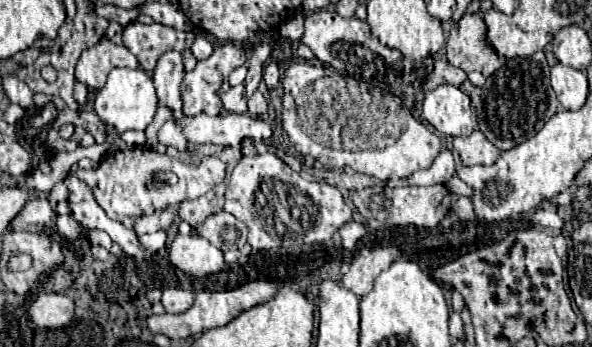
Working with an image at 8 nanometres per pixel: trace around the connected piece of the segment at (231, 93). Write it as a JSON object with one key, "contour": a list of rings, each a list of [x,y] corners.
{"contour":[[[235,86],[235,88],[229,88],[223,96],[223,106],[227,112],[241,112],[245,114],[247,112],[247,102],[249,102],[249,96],[245,92],[245,86]]]}

